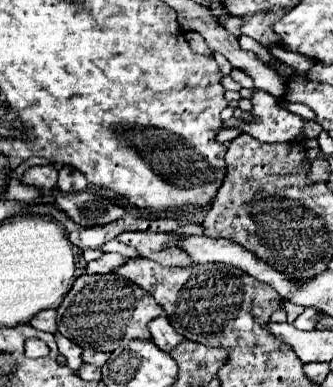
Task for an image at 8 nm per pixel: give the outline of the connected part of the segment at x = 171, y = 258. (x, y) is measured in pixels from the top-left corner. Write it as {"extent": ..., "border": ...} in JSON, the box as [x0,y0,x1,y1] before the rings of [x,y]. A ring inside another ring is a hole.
{"extent":[117,232,193,266],"border":[[[121,232],[117,236],[119,242],[133,246],[141,252],[143,258],[155,260],[161,266],[193,266],[191,258],[175,246],[181,236],[165,234],[165,232]]]}

